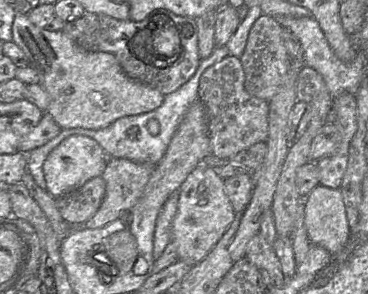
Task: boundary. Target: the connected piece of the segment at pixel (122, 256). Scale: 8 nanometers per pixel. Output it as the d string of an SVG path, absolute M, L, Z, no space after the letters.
M128 230L108 236L103 240L99 249L107 255L117 275L124 275L133 269L137 258L136 240Z

